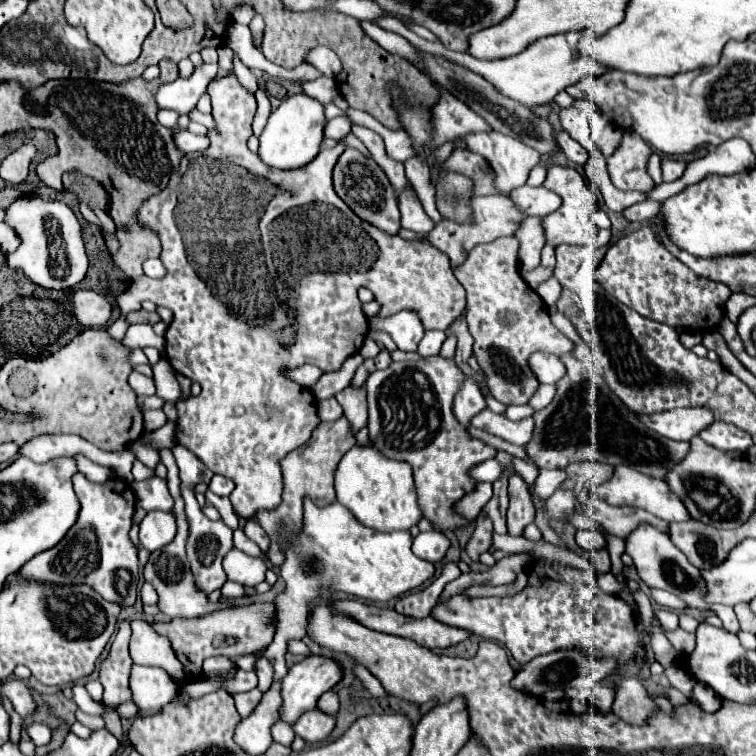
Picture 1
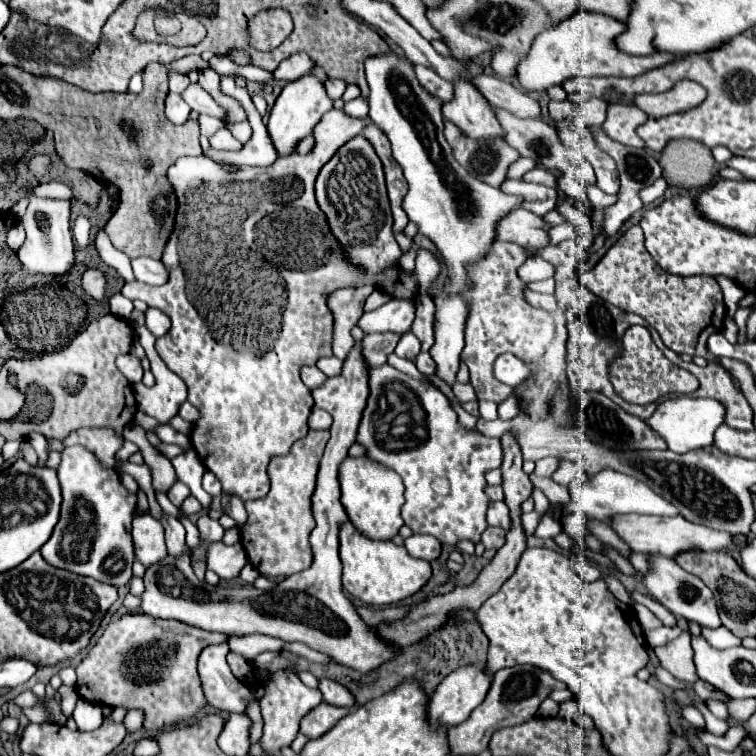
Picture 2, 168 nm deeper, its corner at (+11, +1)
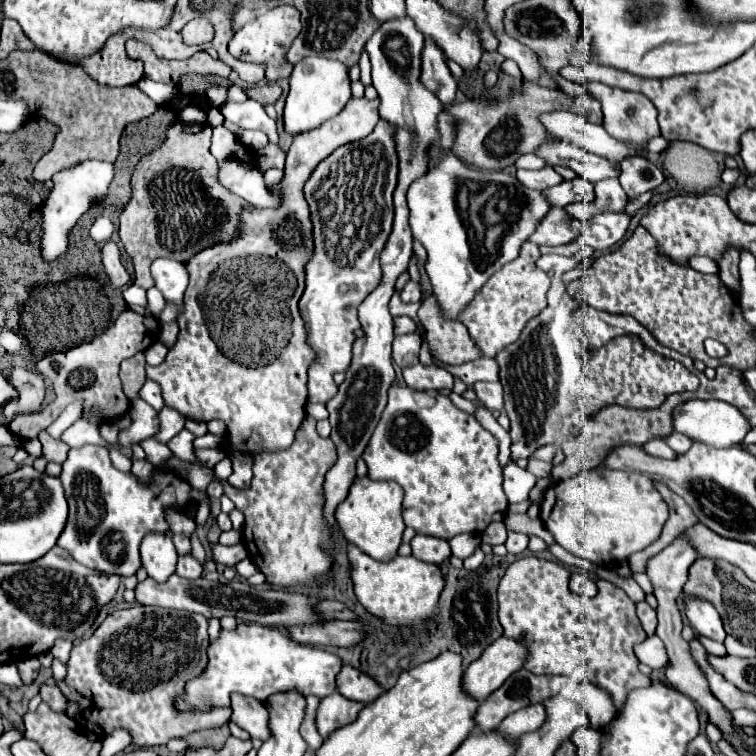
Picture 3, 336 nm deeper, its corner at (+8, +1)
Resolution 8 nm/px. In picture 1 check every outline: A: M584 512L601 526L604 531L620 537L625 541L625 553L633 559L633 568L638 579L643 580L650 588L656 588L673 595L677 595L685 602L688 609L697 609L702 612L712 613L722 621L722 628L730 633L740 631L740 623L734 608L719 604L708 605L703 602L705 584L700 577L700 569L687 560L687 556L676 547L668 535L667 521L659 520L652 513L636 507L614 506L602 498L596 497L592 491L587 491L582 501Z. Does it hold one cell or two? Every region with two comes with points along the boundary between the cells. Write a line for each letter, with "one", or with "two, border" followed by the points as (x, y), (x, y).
A: two, border (667, 533), (656, 525), (641, 521), (626, 536), (625, 540)

